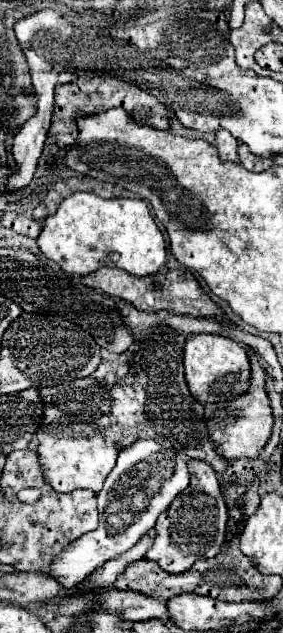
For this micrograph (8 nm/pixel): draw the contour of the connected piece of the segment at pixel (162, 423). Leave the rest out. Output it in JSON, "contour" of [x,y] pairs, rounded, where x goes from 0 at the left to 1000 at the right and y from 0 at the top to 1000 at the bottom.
{"contour":[[[544,513],[502,529],[473,555],[466,580],[495,592],[445,596],[403,611],[353,608],[318,596],[134,611],[163,643],[148,675],[127,684],[127,712],[155,754],[198,776],[318,773],[346,779],[367,757],[403,741],[417,716],[488,694],[544,694],[594,709],[650,712],[678,725],[742,731],[749,741],[784,750],[806,731],[756,716],[721,675],[721,643],[671,624],[650,602],[650,539],[657,532],[643,526]]]}

